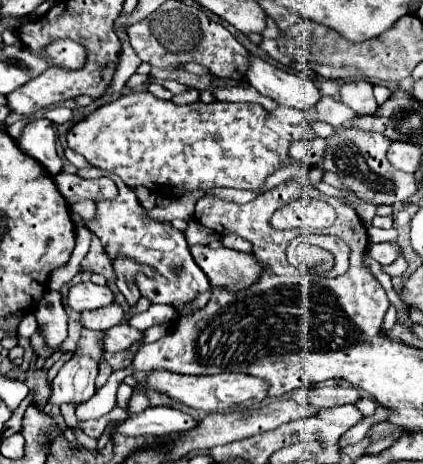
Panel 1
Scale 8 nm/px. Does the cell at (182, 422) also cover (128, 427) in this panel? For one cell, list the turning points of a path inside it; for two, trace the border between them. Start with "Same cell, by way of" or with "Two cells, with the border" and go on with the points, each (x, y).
Same cell, by way of (136, 420)

